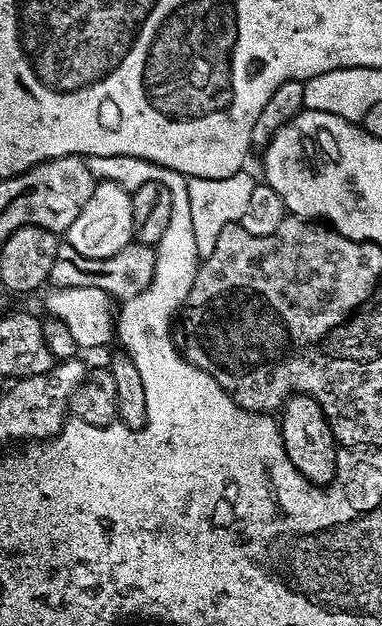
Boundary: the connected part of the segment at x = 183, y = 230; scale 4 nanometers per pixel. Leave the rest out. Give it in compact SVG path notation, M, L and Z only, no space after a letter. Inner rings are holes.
M158 167L155 178L171 193L171 221L167 224L167 230L163 237L155 245L157 256L155 257L155 275L151 277L151 283L143 293L139 293L136 299L124 300L123 307L137 311L141 315L173 315L176 316L180 308L185 306L185 298L191 289L191 285L197 276L199 258L196 253L194 230L191 223L190 202L187 197L188 178L175 169Z

